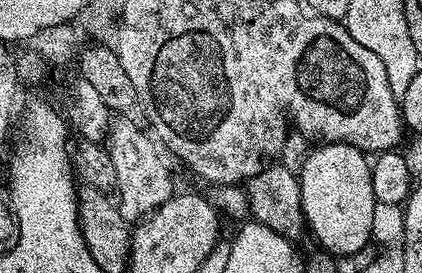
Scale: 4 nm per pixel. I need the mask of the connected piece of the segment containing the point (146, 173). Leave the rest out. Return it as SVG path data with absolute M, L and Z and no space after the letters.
M116 116L111 119L106 139L106 149L110 160L114 160L116 173L114 194L118 199L122 216L130 224L135 223L141 216L154 213L162 204L166 204L166 200L170 200L174 193L172 174L164 163L165 155L161 147L147 129L144 131L139 130L140 128L129 118Z

